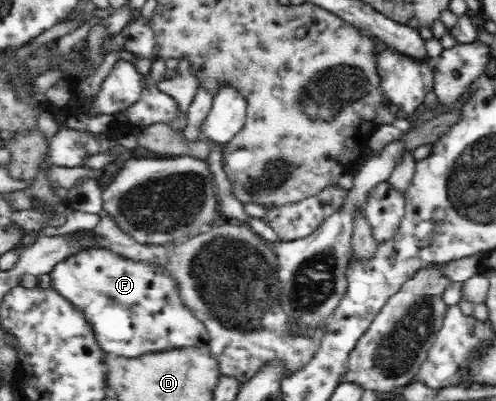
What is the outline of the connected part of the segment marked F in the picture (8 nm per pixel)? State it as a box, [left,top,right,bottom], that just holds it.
[50,247,210,358]

